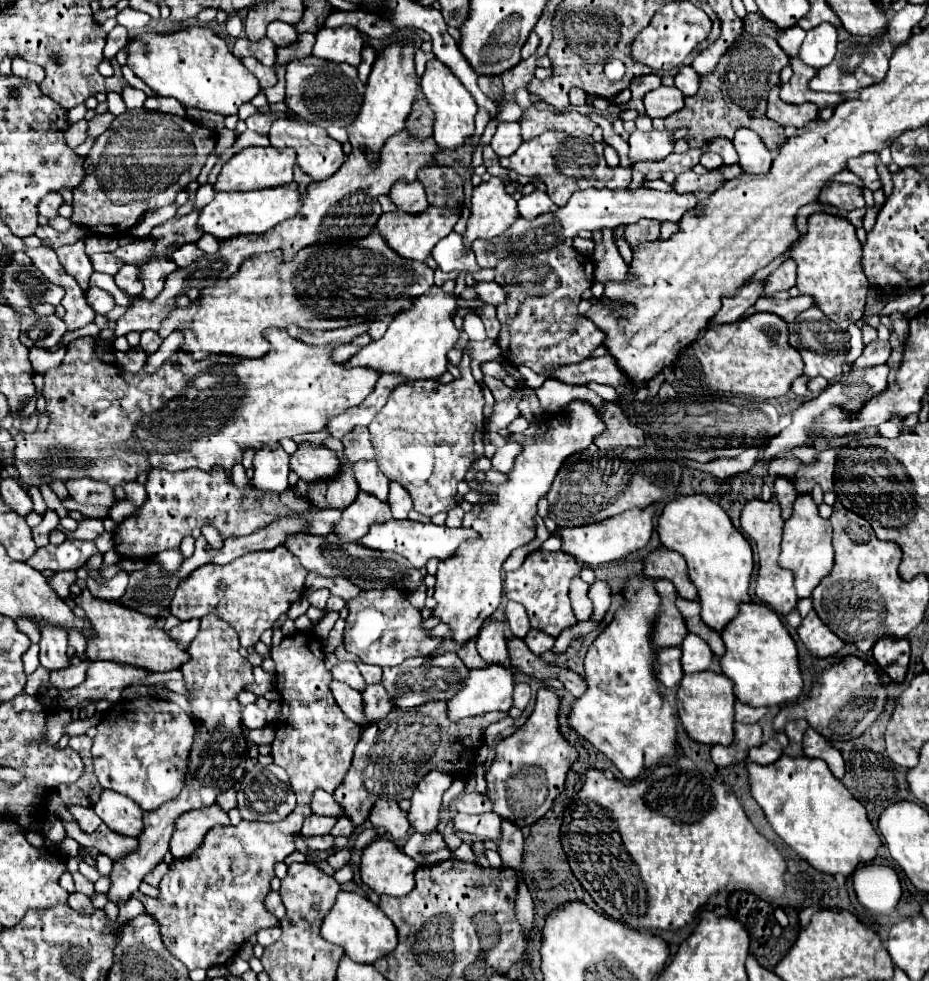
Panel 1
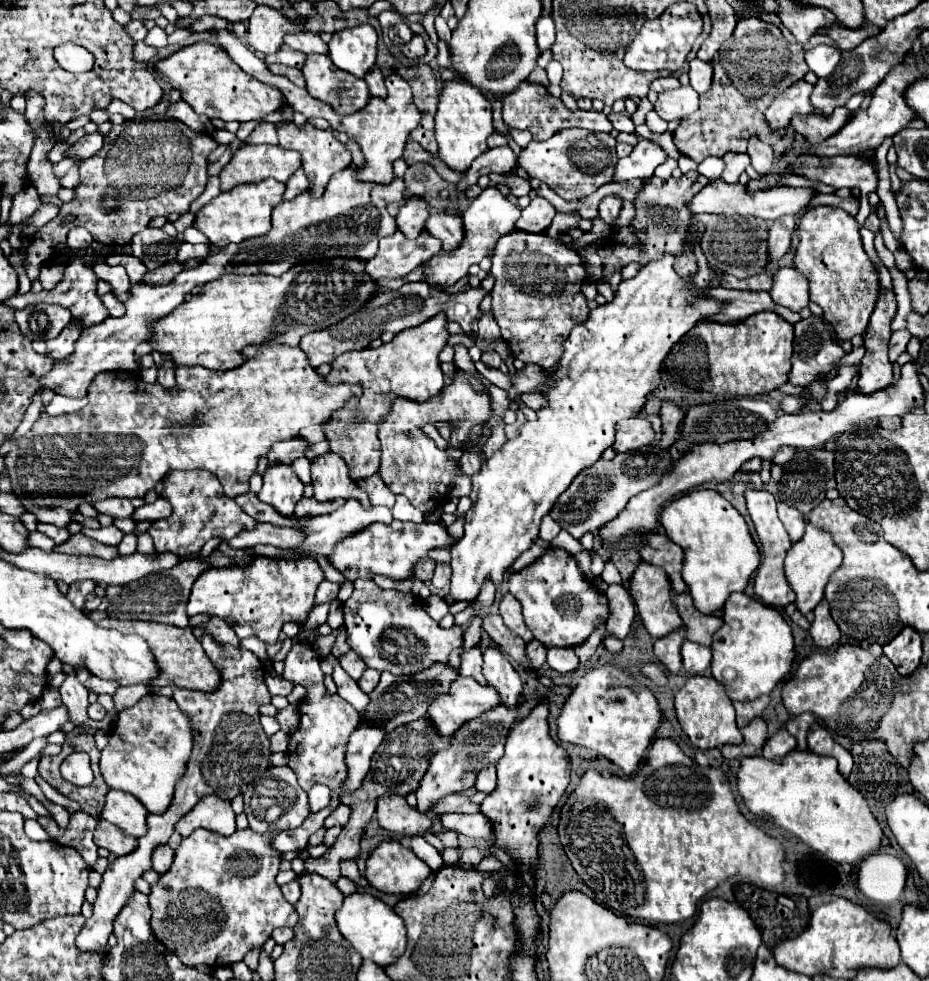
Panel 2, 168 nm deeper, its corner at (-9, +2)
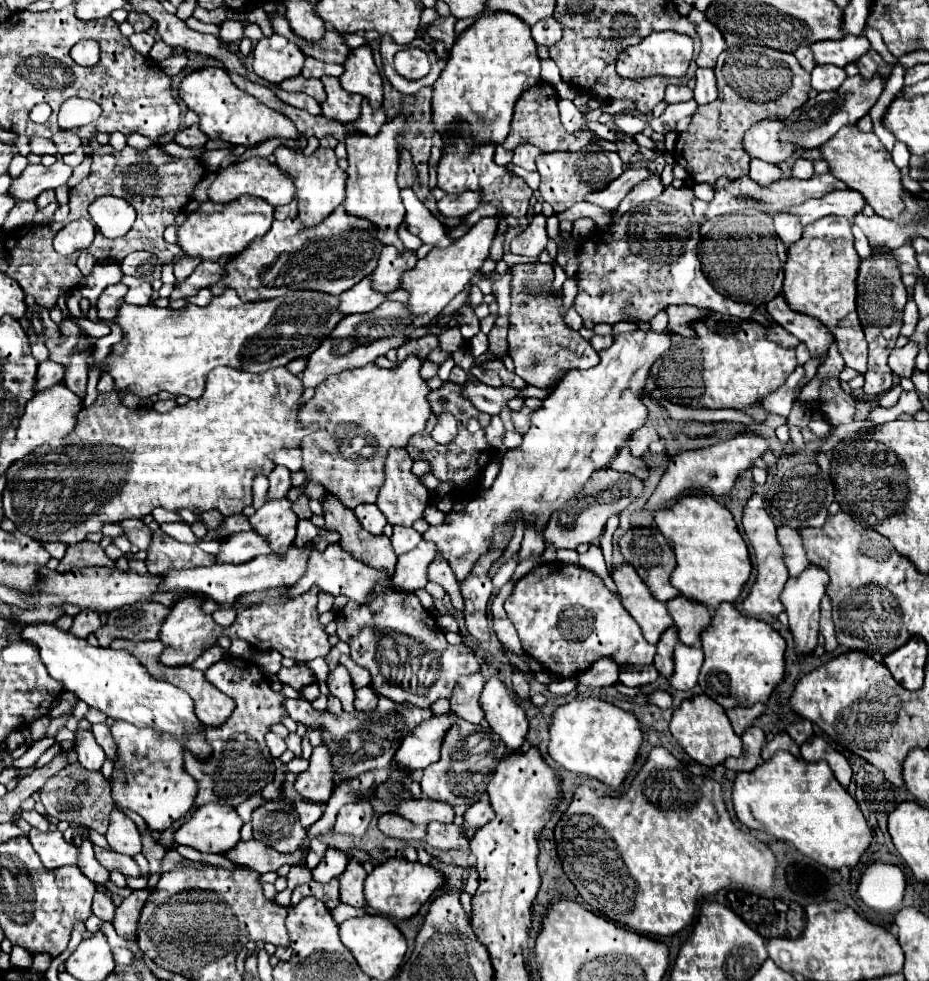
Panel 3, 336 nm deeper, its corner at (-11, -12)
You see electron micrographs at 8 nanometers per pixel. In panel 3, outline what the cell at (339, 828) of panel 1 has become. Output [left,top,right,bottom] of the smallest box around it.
[312,848,348,882]

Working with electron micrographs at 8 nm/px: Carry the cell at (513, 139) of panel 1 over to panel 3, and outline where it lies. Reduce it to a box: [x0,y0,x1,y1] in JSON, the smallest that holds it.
[438,190,482,218]

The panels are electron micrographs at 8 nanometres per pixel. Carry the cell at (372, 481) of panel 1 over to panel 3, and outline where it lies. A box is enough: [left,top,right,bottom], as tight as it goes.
[354,504,388,534]

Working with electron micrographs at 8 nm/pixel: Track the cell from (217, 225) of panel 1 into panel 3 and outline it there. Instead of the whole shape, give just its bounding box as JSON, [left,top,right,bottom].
[178,196,274,260]

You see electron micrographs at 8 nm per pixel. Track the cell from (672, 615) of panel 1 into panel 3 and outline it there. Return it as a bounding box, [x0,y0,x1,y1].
[612,564,674,644]

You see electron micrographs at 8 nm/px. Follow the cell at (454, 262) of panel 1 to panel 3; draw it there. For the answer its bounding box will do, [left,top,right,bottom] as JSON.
[400,190,454,248]

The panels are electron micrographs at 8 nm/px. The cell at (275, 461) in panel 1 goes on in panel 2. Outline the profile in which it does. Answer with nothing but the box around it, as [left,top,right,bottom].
[258,464,304,516]

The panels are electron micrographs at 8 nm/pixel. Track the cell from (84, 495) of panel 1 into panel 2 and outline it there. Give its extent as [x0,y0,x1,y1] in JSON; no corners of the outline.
[94,498,134,518]

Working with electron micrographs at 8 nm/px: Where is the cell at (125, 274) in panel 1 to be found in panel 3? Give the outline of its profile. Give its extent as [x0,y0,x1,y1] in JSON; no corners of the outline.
[96,282,128,320]

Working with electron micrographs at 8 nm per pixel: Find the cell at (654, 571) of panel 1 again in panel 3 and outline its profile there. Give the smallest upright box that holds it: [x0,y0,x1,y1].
[620,528,680,602]

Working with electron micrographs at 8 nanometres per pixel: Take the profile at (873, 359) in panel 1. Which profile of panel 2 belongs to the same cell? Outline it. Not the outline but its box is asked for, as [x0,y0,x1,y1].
[890,328,912,364]

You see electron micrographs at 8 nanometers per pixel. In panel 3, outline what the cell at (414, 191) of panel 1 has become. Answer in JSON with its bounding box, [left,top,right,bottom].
[374,246,418,292]

